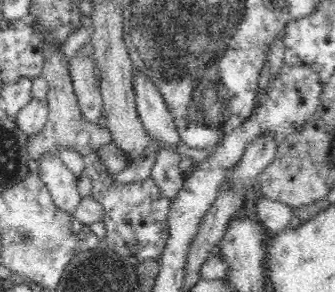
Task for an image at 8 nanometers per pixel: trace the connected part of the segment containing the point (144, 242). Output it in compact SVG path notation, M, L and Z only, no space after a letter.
M96 152L83 156L83 161L85 163L84 171L92 179L92 196L104 208L102 221L104 222L107 233L107 251L116 253L125 263L132 264L133 266L143 262L145 259L160 260L169 236L167 215L170 209L171 198L162 195L160 188L151 176L141 181L129 183L116 182L113 184L113 174L108 174L104 164L102 164L102 160L100 160Z

